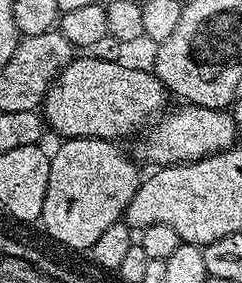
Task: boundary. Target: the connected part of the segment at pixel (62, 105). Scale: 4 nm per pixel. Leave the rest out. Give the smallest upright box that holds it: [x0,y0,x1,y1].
[42,56,166,141]

